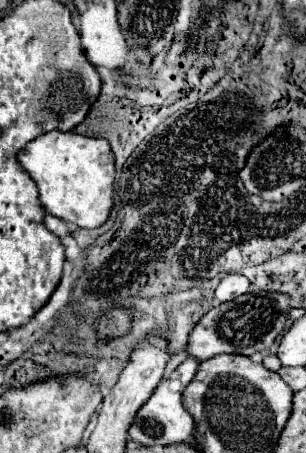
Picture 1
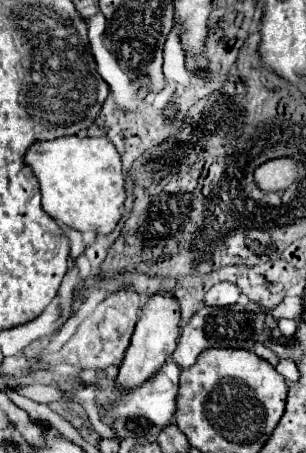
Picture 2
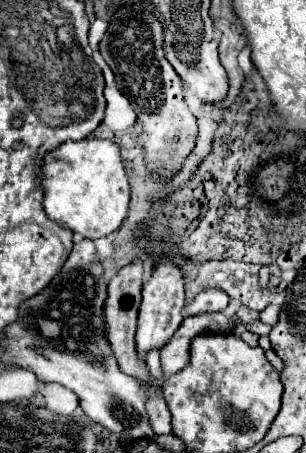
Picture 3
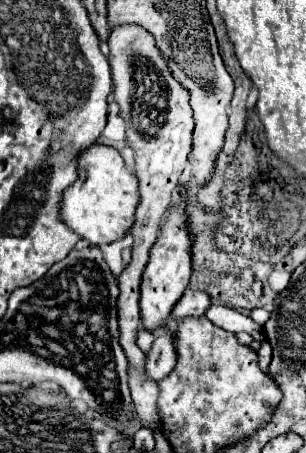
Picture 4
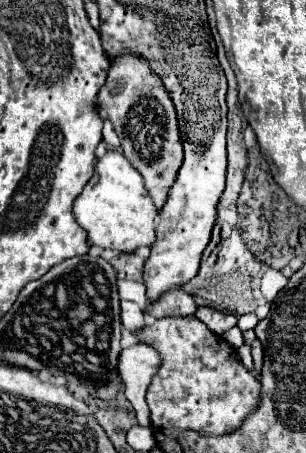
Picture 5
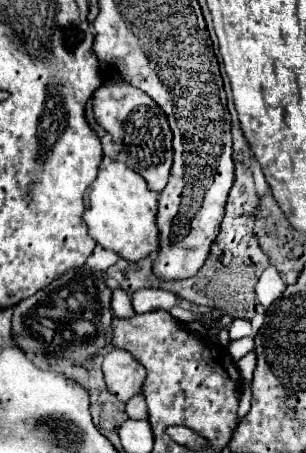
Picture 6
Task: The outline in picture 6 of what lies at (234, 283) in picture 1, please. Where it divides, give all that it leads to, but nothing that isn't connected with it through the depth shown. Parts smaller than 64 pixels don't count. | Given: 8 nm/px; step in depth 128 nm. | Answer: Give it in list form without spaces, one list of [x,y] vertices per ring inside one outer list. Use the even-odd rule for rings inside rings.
[[[142,288],[142,290],[136,290],[130,294],[130,300],[132,300],[132,308],[138,312],[138,314],[144,314],[144,312],[150,312],[150,310],[170,310],[172,306],[176,306],[176,296],[168,290],[162,290],[162,288]]]

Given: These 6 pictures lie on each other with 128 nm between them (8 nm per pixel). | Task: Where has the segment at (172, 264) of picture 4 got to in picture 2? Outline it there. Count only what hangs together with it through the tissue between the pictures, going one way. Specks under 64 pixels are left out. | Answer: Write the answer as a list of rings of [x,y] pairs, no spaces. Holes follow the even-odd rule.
[[[156,292],[152,298],[148,298],[148,302],[142,308],[130,348],[126,350],[126,356],[120,364],[116,382],[124,388],[136,388],[144,384],[172,356],[176,348],[178,330],[180,330],[180,304],[176,296],[170,292]]]

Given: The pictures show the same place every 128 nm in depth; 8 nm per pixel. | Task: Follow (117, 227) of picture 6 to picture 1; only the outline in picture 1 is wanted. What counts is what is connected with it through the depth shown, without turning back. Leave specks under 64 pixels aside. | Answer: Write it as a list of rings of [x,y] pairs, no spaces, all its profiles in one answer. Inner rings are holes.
[[[48,132],[38,136],[36,140],[28,142],[24,150],[18,152],[20,166],[30,174],[30,178],[38,184],[40,190],[40,202],[46,208],[48,214],[72,222],[78,228],[94,230],[100,228],[114,206],[114,154],[110,150],[110,144],[104,138],[90,138],[76,132]]]

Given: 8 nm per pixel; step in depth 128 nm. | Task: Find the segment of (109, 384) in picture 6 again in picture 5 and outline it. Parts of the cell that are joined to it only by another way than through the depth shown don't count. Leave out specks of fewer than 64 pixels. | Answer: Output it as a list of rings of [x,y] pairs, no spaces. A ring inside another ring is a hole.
[[[134,344],[120,352],[118,376],[124,386],[124,394],[136,410],[140,426],[146,426],[146,390],[152,376],[160,366],[160,356],[148,344]]]

